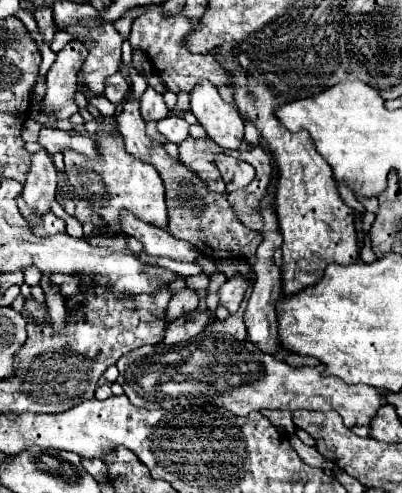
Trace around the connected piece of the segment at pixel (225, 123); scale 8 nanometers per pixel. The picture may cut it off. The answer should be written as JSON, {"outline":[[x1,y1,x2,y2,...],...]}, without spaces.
{"outline":[[203,80,191,90,191,112,207,136,221,148,235,150,243,142,243,120,237,108,223,102,217,88]]}

